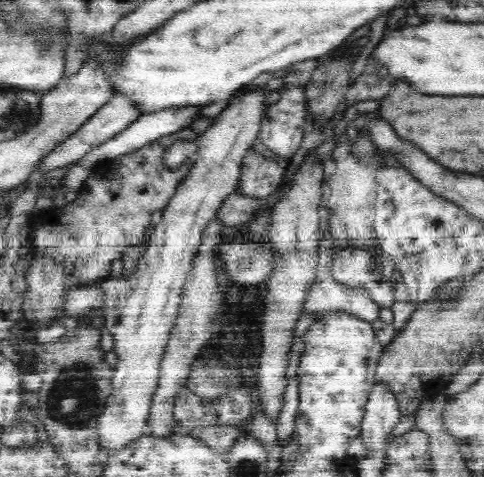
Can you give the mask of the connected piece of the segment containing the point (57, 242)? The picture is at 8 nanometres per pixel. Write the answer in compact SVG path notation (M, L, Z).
M183 128L174 133L164 135L138 150L130 151L126 155L120 155L112 160L104 160L92 169L90 177L83 183L83 188L78 192L78 197L72 203L63 206L56 205L56 217L54 207L40 212L30 220L32 228L32 263L29 263L25 273L25 281L28 281L28 291L24 293L24 317L31 321L32 326L44 321L52 321L54 317L62 315L62 305L65 305L65 296L69 289L78 285L87 286L92 279L98 279L108 275L111 267L82 267L82 265L110 265L110 261L122 259L128 246L143 245L149 226L151 225L152 213L158 209L164 209L182 181L190 173L190 165L185 164L177 168L164 166L164 153L170 145L178 141L197 141L199 133L192 129Z

